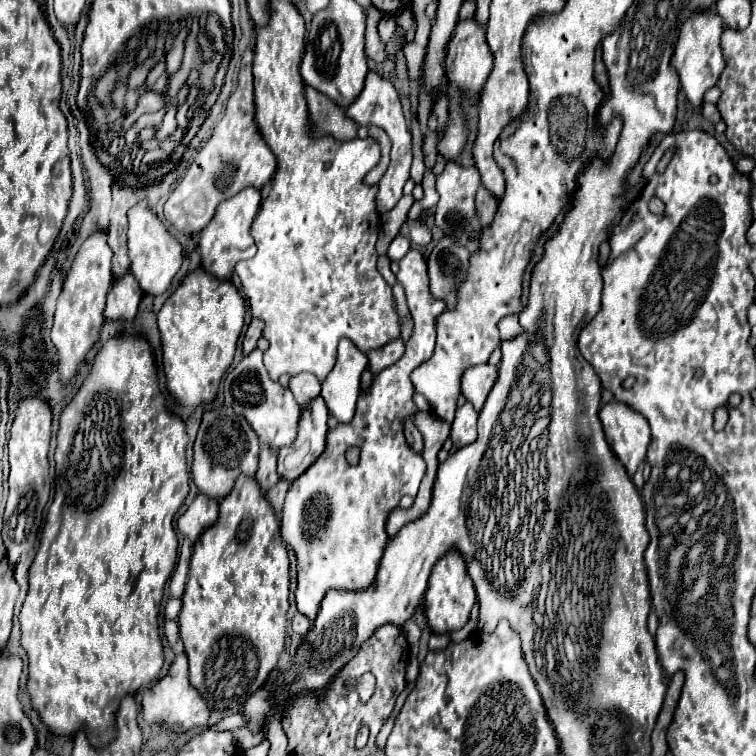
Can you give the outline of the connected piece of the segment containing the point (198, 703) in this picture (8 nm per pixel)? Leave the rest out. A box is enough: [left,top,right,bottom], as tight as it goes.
[142,653,210,733]

